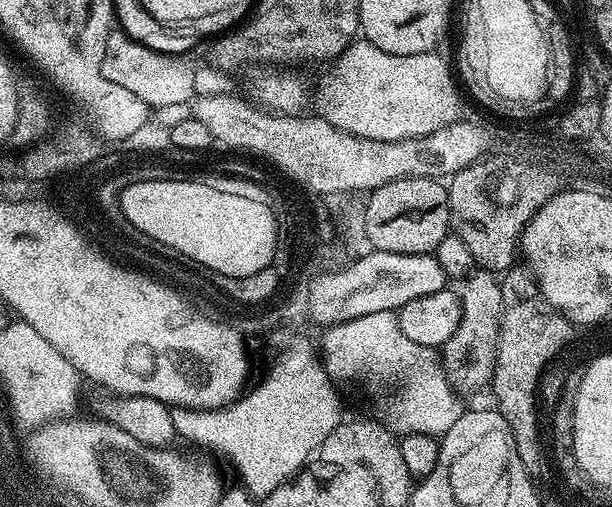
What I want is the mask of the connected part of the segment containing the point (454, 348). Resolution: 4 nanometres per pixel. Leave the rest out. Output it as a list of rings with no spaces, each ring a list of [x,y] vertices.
[[[475,272],[465,279],[462,299],[462,315],[456,332],[440,347],[440,365],[452,390],[465,396],[473,390],[491,385],[496,364],[496,348],[502,319],[502,288],[499,279],[490,272]]]

